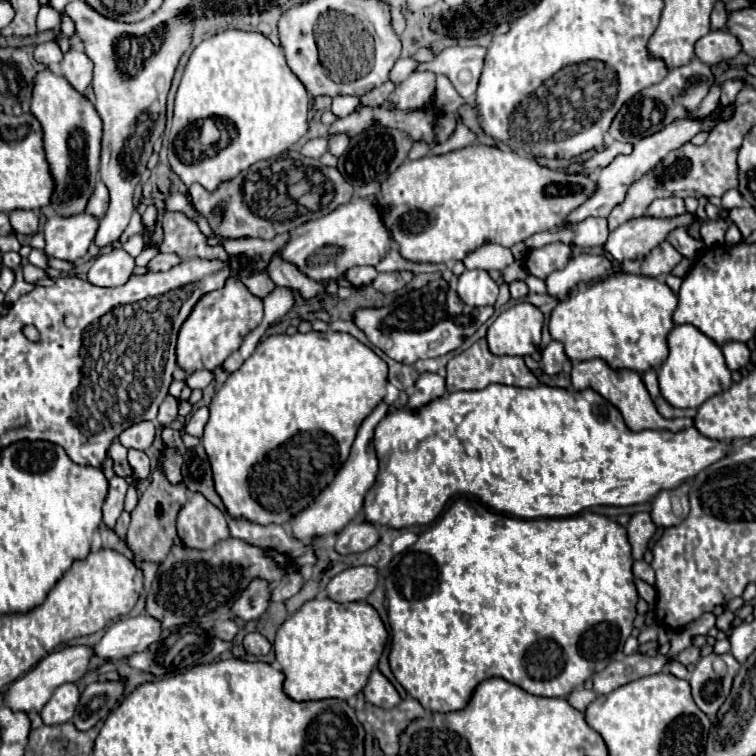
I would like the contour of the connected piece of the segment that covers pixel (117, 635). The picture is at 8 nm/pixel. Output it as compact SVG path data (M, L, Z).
M148 614L122 618L114 622L102 640L94 646L94 656L102 660L124 660L136 652L144 652L160 636L160 622Z

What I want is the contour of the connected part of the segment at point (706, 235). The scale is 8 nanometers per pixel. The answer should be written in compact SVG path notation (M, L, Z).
M706 220L706 222L702 222L700 236L702 236L702 240L704 240L704 244L708 248L720 246L720 244L724 244L724 232L726 232L726 228L728 228L726 220L718 220L718 222Z

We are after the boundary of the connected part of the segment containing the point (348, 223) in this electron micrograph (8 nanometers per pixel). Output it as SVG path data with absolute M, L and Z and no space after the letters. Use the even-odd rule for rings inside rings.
M356 198L344 206L338 206L328 216L310 220L292 230L286 246L278 250L278 258L296 264L312 280L336 280L346 270L370 264L376 266L390 248L390 232L380 220L380 210L368 198Z

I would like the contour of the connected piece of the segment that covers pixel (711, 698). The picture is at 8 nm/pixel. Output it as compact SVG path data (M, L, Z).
M710 654L700 658L700 662L696 664L688 682L696 706L708 718L714 718L724 700L728 698L738 668L740 664L732 654L722 654L722 656Z

